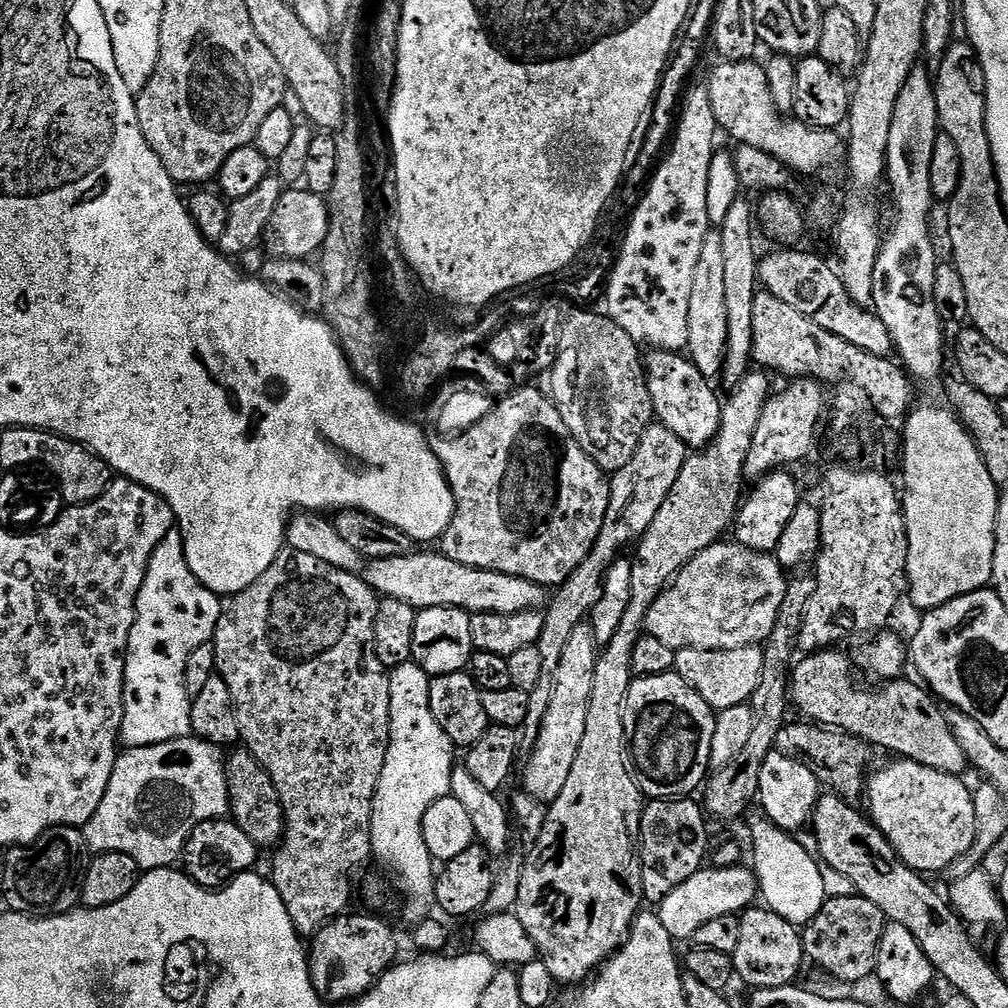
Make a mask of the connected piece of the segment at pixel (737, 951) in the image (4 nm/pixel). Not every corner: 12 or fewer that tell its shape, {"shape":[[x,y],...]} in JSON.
{"shape":[[765,906],[739,913],[730,953],[749,989],[787,988],[801,929]]}

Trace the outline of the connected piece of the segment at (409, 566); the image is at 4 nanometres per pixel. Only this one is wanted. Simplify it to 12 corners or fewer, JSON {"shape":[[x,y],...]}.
{"shape":[[439,551],[369,560],[381,597],[469,614],[543,609],[543,584]]}

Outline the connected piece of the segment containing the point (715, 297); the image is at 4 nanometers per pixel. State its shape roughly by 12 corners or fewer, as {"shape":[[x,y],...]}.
{"shape":[[709,231],[690,289],[686,356],[709,382],[723,373],[722,238]]}

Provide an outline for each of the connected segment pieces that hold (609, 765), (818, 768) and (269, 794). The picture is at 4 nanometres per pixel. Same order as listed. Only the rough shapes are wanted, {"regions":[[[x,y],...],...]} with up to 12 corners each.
{"regions":[[[749,370],[631,557],[578,758],[515,906],[561,985],[645,903],[624,703],[650,606],[721,543],[774,387]],[[811,722],[778,730],[775,751],[802,762],[829,793],[866,792],[873,749]],[[251,752],[224,761],[231,819],[257,849],[284,839],[270,774]]]}

